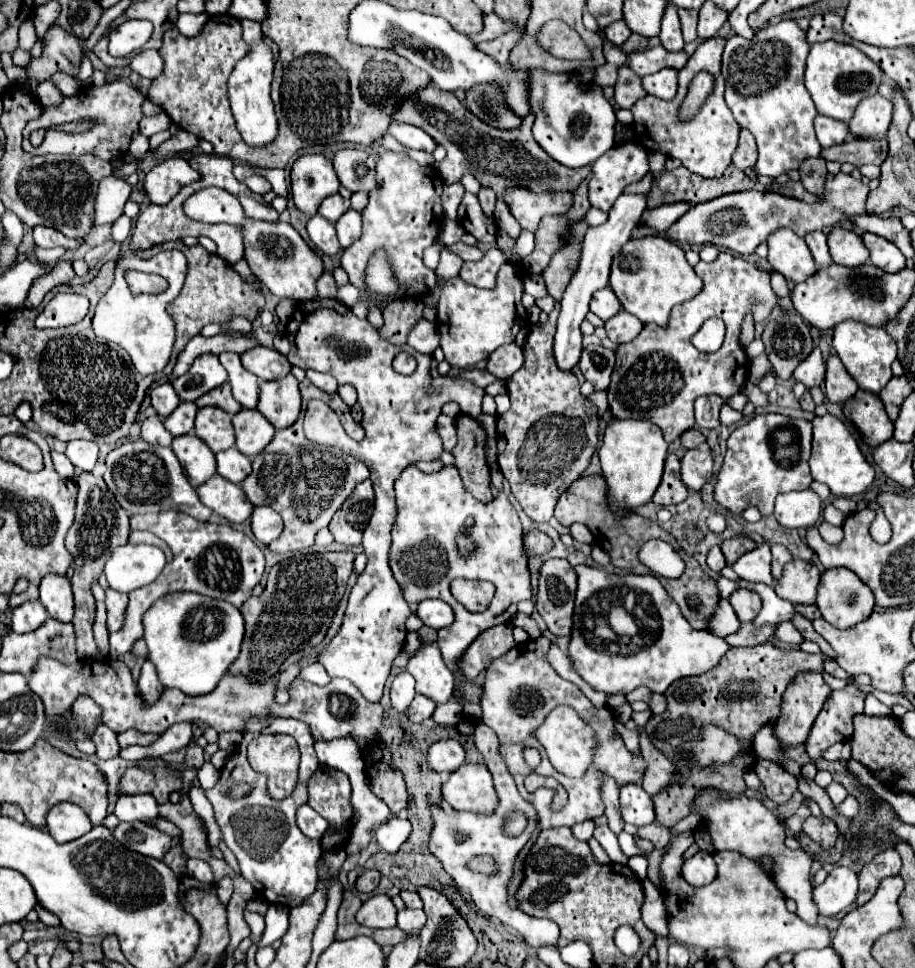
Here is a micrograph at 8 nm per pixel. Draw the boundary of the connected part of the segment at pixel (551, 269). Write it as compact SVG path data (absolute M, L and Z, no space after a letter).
M576 244L572 248L564 246L562 250L554 252L550 264L542 270L542 278L546 282L548 294L556 298L556 308L548 314L546 324L532 324L530 336L524 346L524 366L506 380L508 396L512 400L512 406L506 414L498 416L498 466L508 480L512 494L520 502L522 510L534 520L534 522L548 522L554 516L554 506L562 492L568 490L568 486L582 476L586 466L590 464L590 458L598 444L598 416L596 406L580 394L580 382L572 372L562 372L554 362L554 334L556 334L556 318L558 318L558 302L562 298L564 288L570 280L572 262L578 256Z

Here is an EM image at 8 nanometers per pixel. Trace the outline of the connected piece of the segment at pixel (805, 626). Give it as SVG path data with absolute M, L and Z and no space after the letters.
M794 612L794 616L792 616L792 620L790 620L792 624L794 624L794 628L804 636L804 640L810 640L810 642L816 642L818 646L820 646L820 650L822 650L822 654L826 654L826 656L830 656L830 658L836 658L836 654L832 652L832 648L830 648L830 644L820 636L820 634L816 634L814 632L814 628L812 628L812 622L808 620L808 618L804 618L802 614L798 614L798 612Z

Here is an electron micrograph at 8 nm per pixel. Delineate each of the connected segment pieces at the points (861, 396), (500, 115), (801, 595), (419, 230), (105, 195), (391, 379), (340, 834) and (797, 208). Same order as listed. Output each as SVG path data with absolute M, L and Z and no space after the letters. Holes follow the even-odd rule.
M858 390L850 400L846 400L844 416L858 428L862 440L870 448L880 446L894 434L894 424L886 416L882 400L872 392Z
M480 84L480 88L472 88L472 92L466 92L466 108L486 124L492 124L494 128L520 128L522 118L516 116L504 100L504 88L494 88L494 84Z
M792 560L784 566L782 578L776 582L774 590L780 598L792 604L814 604L820 572L812 562Z
M386 152L376 164L378 188L370 192L370 202L362 212L364 232L358 242L348 246L342 256L342 268L348 272L350 282L356 288L364 288L364 270L368 258L378 246L386 248L394 266L394 272L402 284L398 298L424 296L434 286L434 274L422 262L422 252L428 248L442 226L442 204L440 194L444 182L432 166L420 166L410 156L400 152Z
M116 176L102 178L96 194L93 227L100 224L112 224L123 214L124 204L130 198L132 186Z
M336 298L298 302L290 322L286 324L286 338L290 342L288 360L292 366L332 374L338 384L352 384L358 390L358 402L364 410L364 440L358 444L344 444L342 450L350 456L356 456L368 466L376 492L374 514L362 540L368 564L350 592L340 632L320 654L318 662L330 676L348 678L364 694L366 700L380 702L384 684L390 676L392 660L404 646L404 624L410 616L408 602L404 600L402 590L394 580L388 564L388 552L392 544L390 532L396 522L394 482L400 476L400 470L404 470L408 464L440 458L442 440L436 432L436 418L440 416L440 408L446 402L458 402L458 406L468 416L478 416L482 412L480 402L484 388L474 386L470 380L452 376L442 376L442 386L434 386L436 364L432 362L432 356L420 354L414 348L408 348L408 344L394 346L386 342L368 320L358 320L352 310ZM400 352L408 352L416 358L418 368L412 376L402 376L392 368L394 356Z
M320 766L312 774L308 794L310 794L308 804L332 824L330 834L334 836L322 838L324 850L342 848L344 842L348 840L348 816L350 816L350 794L352 794L348 776L336 768Z
M838 172L834 178L826 180L824 192L816 204L808 204L798 198L788 198L776 192L758 192L758 190L732 192L728 196L694 204L662 236L690 246L694 244L714 244L720 248L724 246L740 256L748 256L776 228L790 228L804 238L810 232L832 228L834 224L850 220L852 216L864 214L868 192L870 188L862 180L856 180L852 174L844 174L844 172Z

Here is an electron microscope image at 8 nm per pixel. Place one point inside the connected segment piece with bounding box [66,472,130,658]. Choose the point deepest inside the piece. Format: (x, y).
(101, 525)

